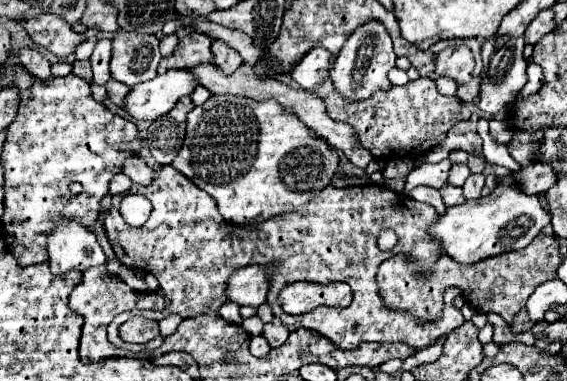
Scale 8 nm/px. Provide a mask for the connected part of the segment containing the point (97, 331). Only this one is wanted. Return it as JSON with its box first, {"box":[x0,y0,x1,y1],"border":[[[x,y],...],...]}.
{"box":[69,265,127,361],"border":[[[99,265],[99,267],[91,267],[83,273],[83,279],[81,283],[73,289],[71,297],[69,297],[69,307],[77,313],[83,315],[85,323],[83,323],[83,331],[81,331],[81,343],[79,343],[79,357],[83,361],[101,361],[101,359],[109,359],[109,357],[125,357],[127,351],[123,349],[117,349],[113,347],[109,341],[107,341],[107,325],[111,323],[111,315],[115,317],[117,313],[123,311],[123,307],[119,305],[119,299],[123,299],[123,289],[127,285],[111,275],[107,271],[105,265]]]}

